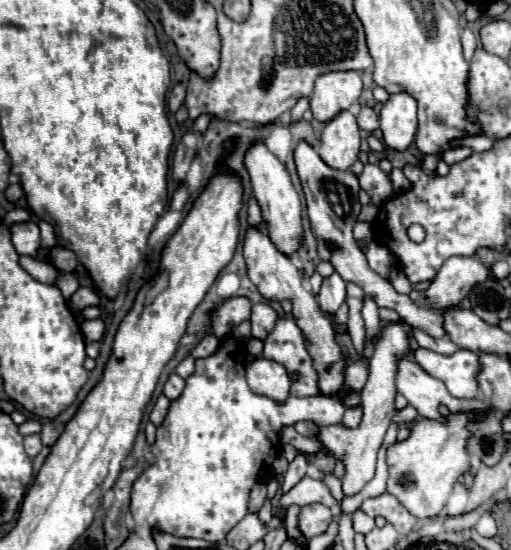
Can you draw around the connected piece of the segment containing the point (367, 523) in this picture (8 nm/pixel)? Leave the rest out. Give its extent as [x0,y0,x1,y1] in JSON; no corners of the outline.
[352,510,374,534]

